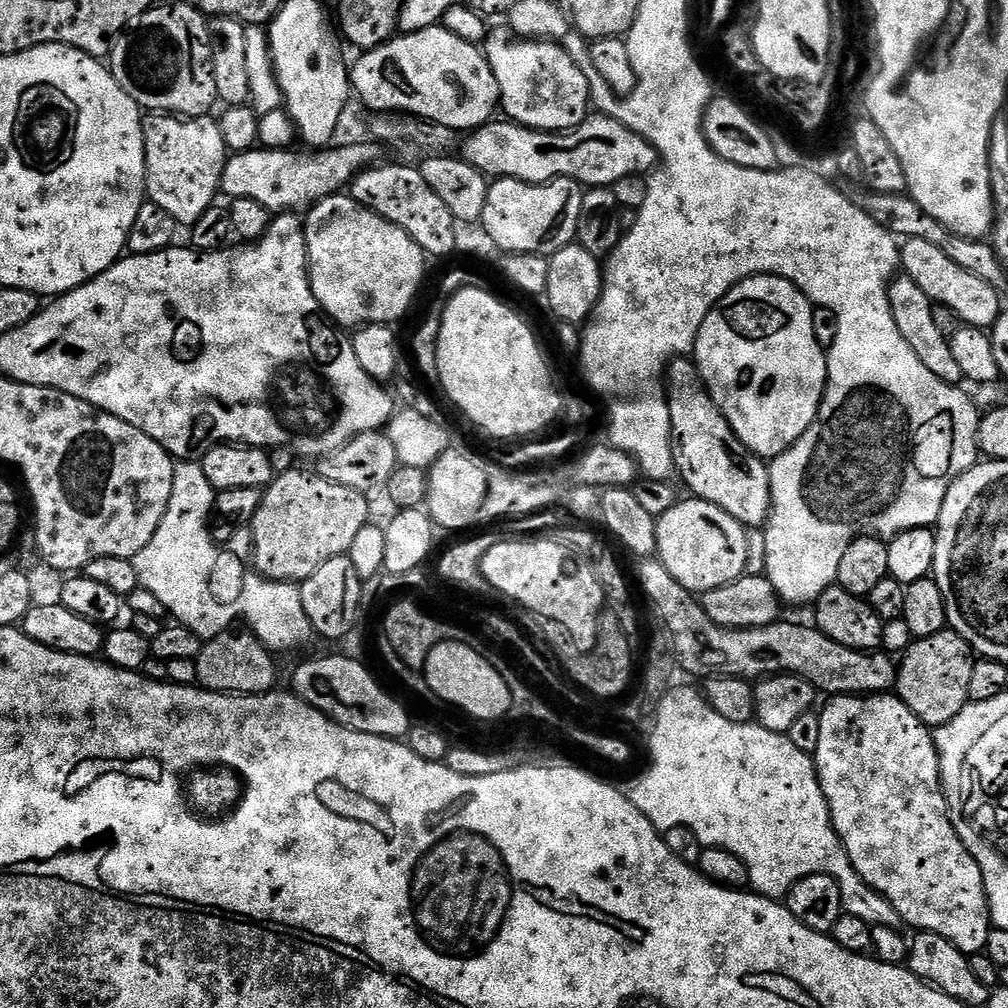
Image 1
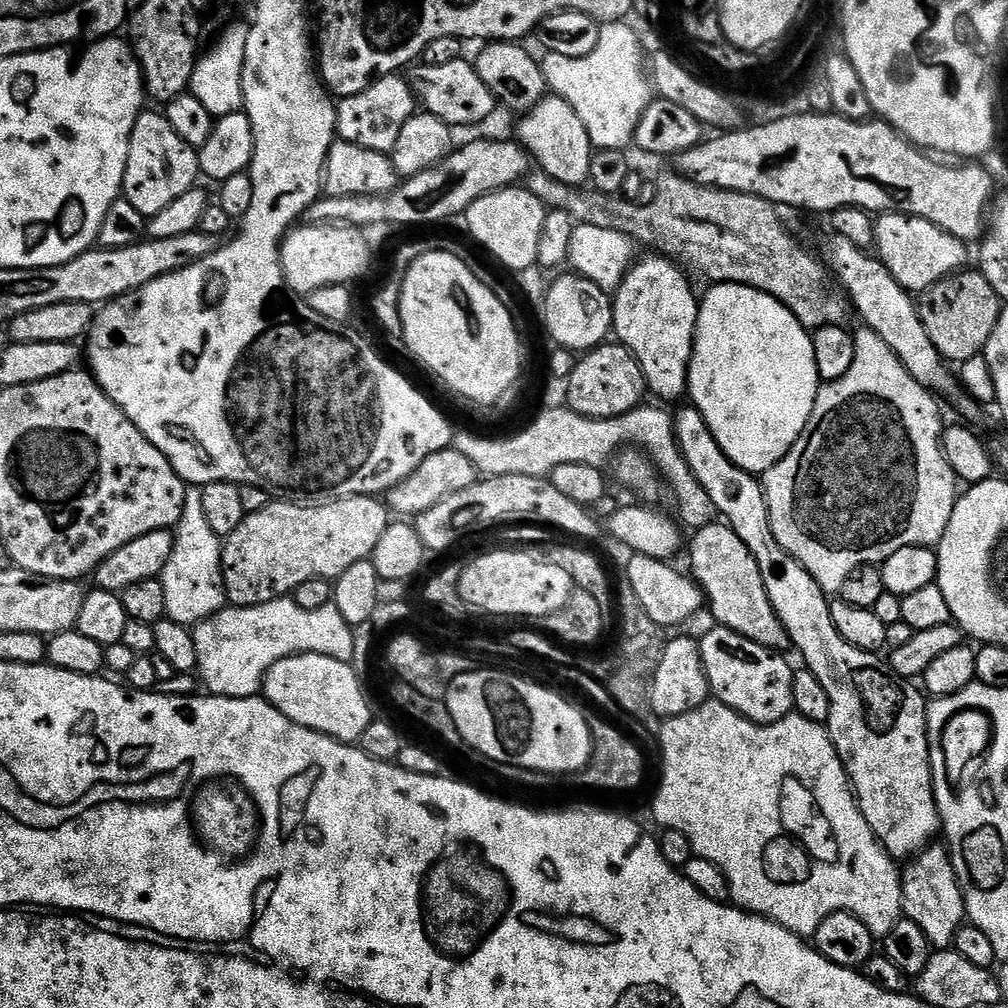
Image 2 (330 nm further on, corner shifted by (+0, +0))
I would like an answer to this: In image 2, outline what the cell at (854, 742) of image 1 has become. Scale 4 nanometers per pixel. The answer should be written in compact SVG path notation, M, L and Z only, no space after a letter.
M929 846L902 872L902 912L926 934L937 949L944 950L955 941L956 932L965 923L964 895L947 847Z

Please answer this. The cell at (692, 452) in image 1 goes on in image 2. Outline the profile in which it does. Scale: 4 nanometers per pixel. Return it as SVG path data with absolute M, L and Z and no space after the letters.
M660 254L648 255L652 256L633 263L614 293L612 332L615 339L632 352L652 396L683 401L688 390L688 367L700 313L698 296L692 293L691 282L671 259Z

